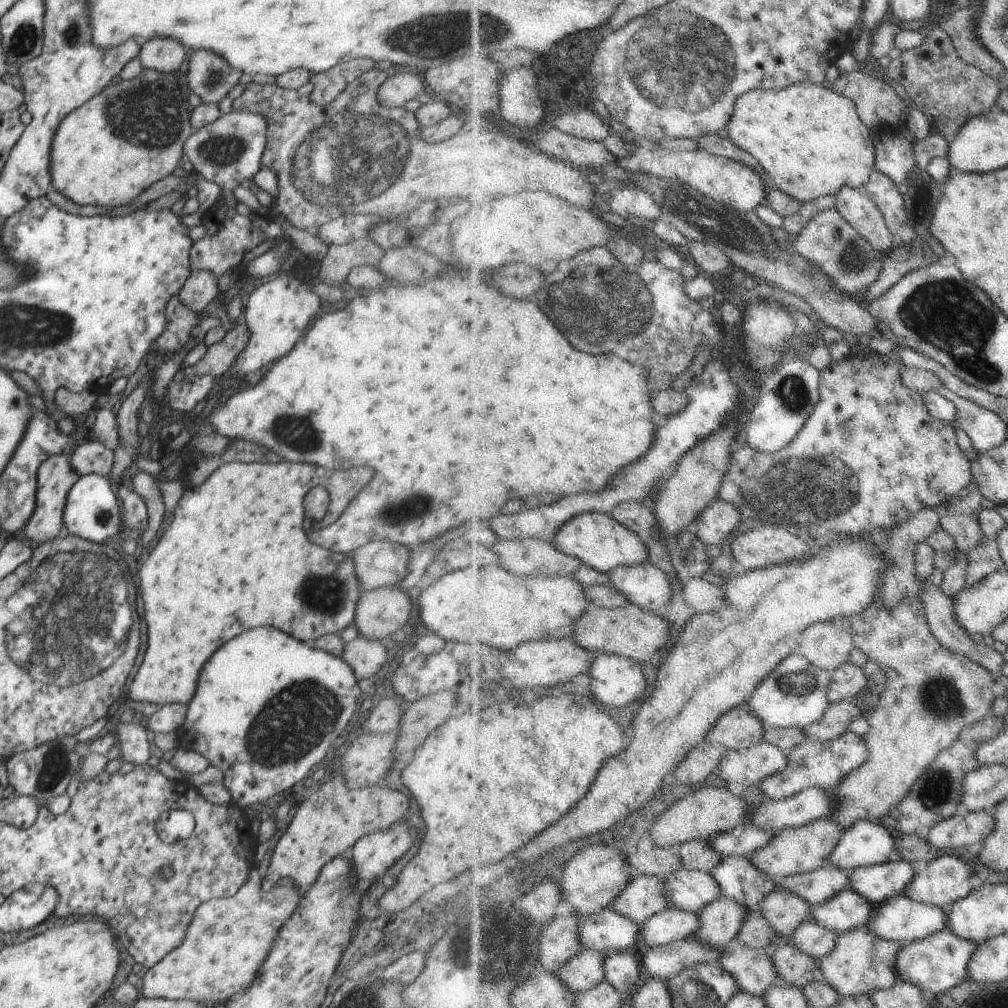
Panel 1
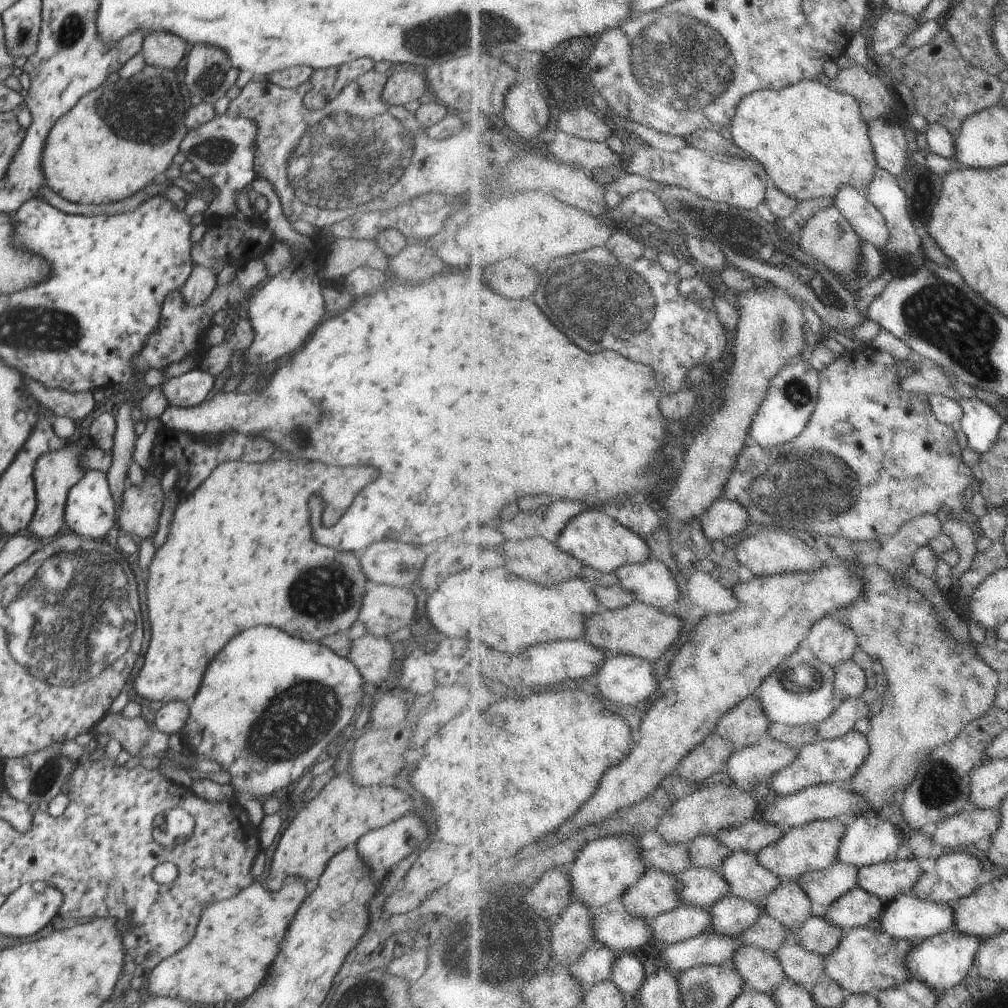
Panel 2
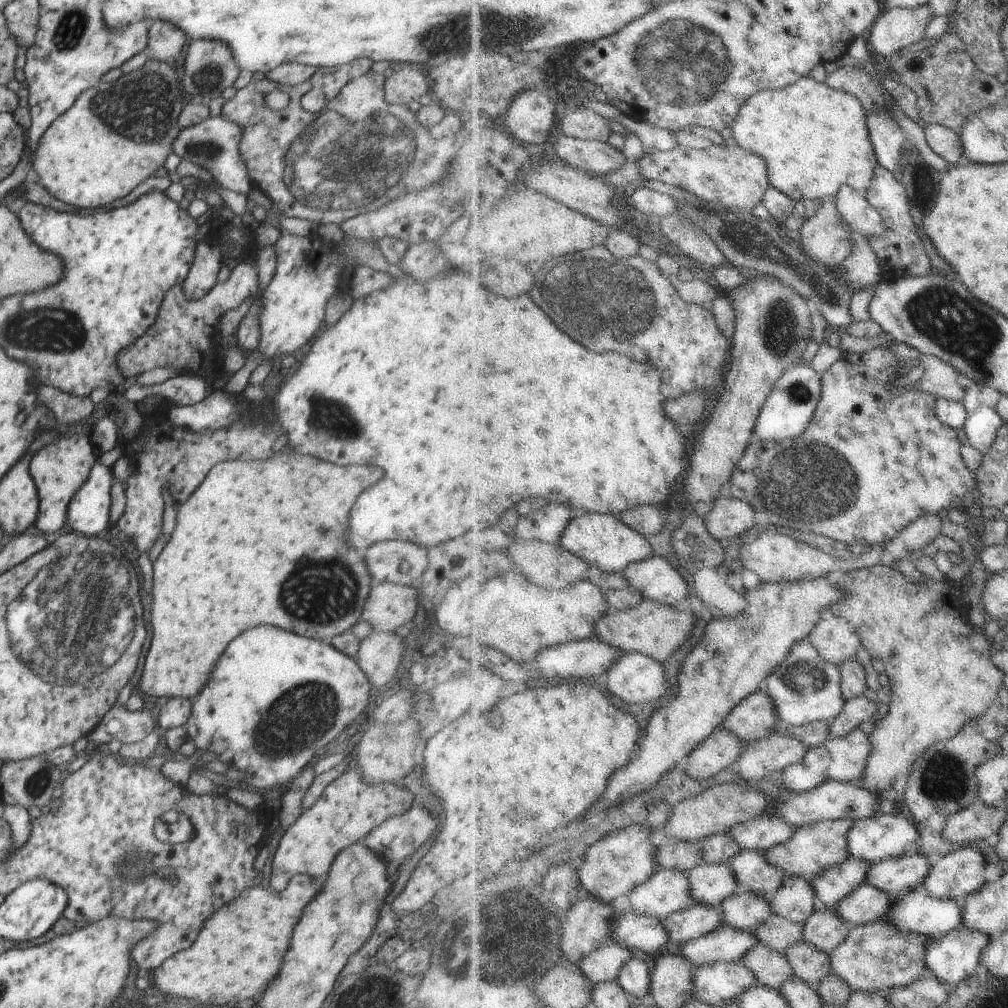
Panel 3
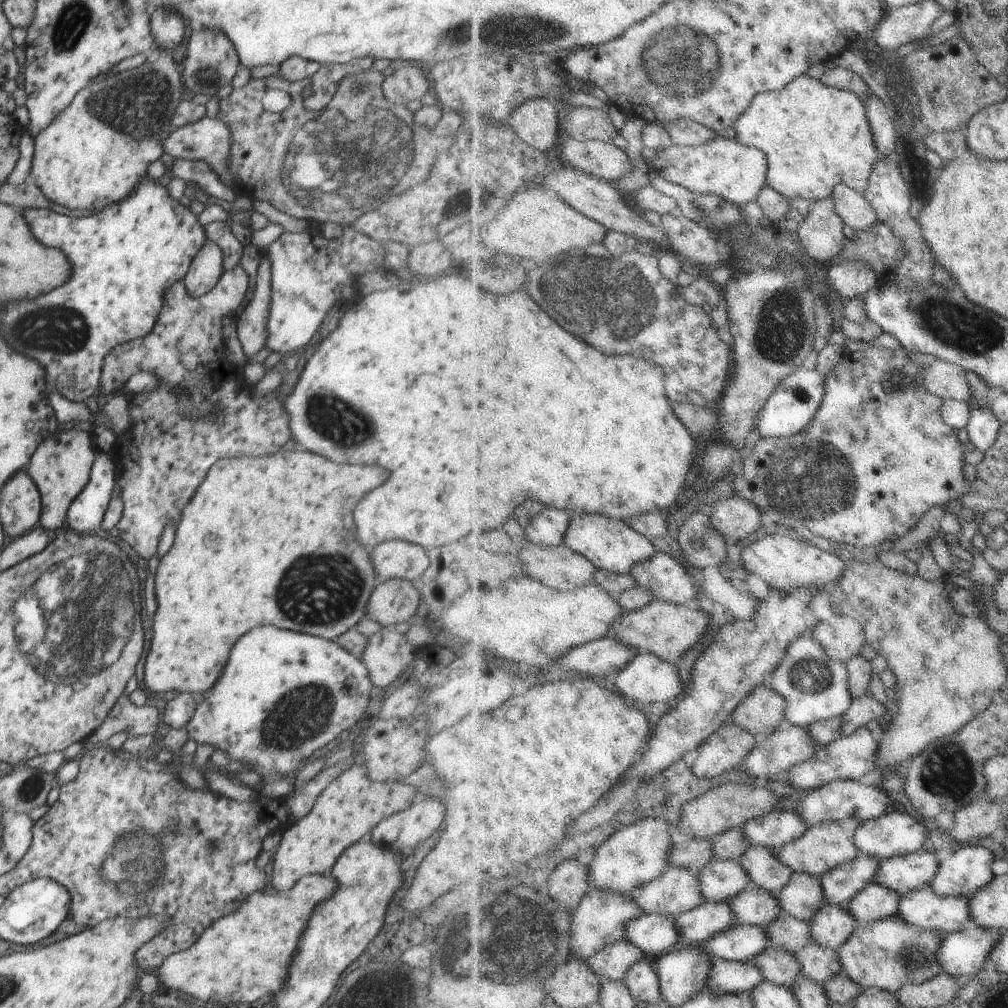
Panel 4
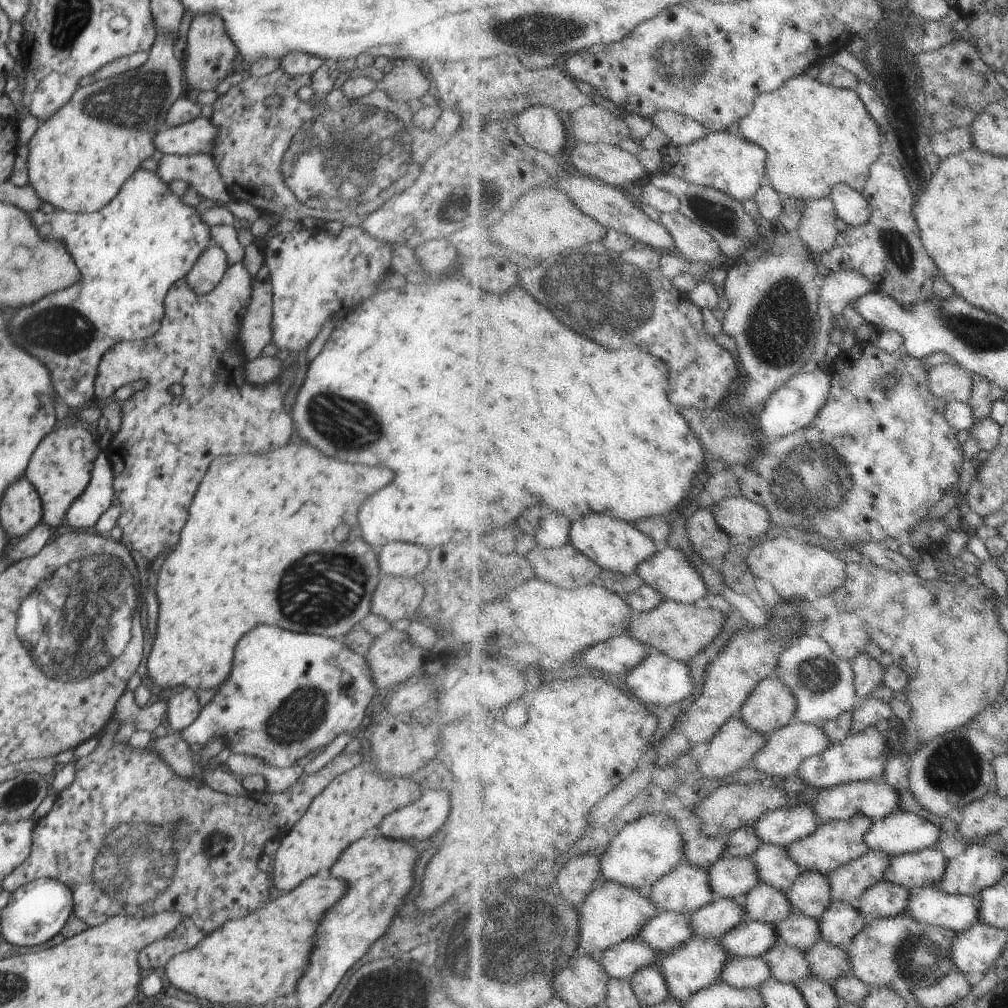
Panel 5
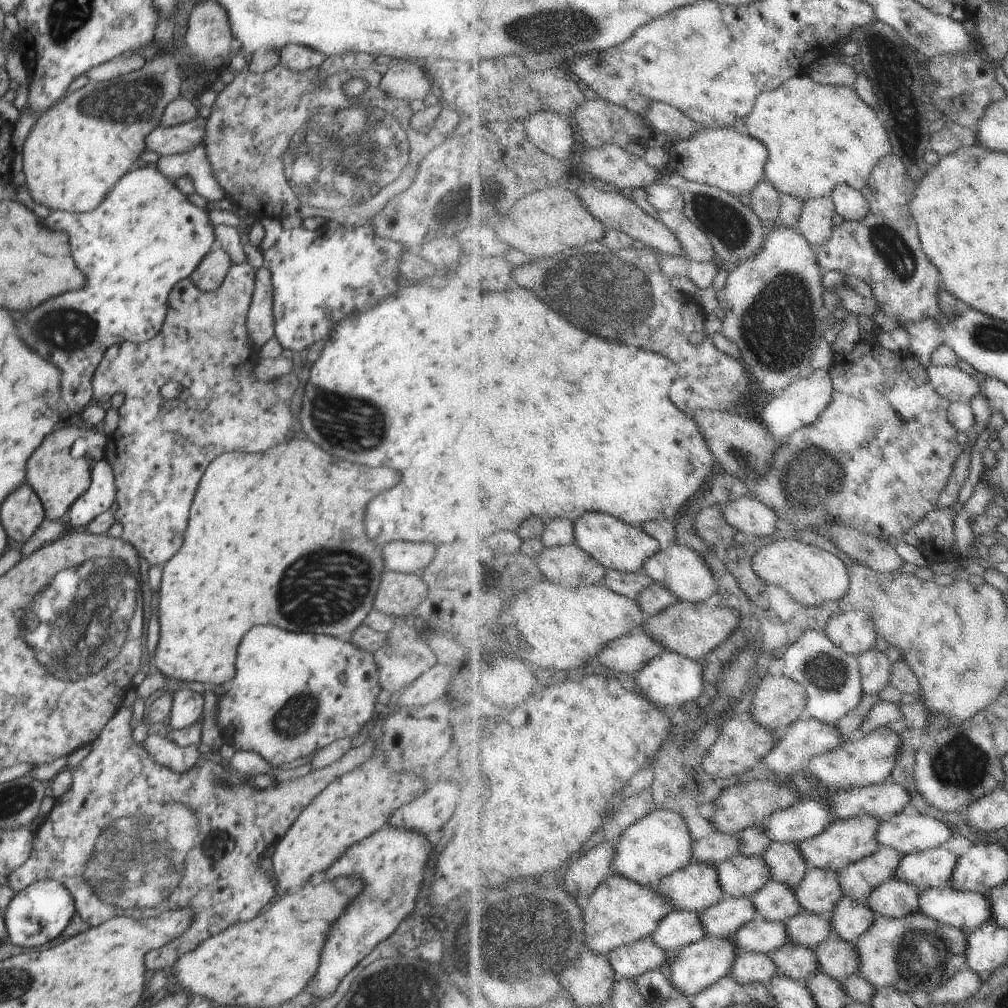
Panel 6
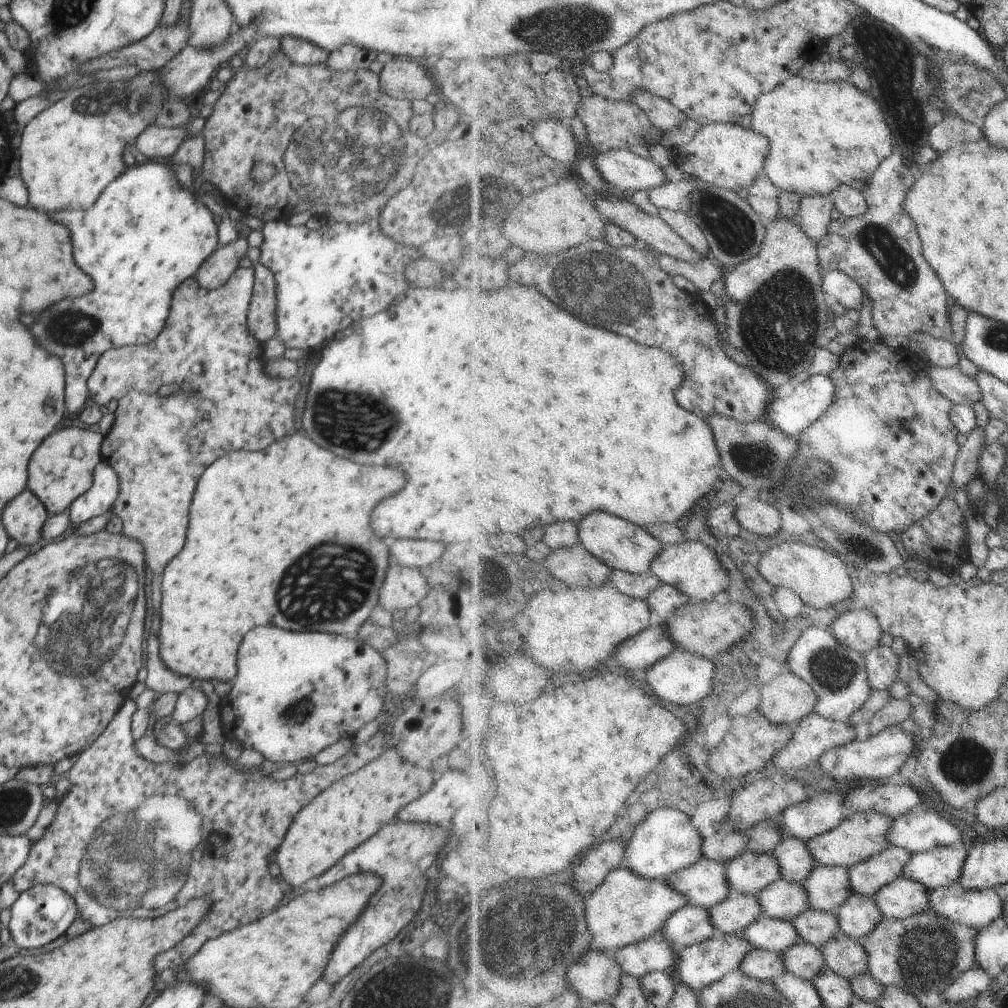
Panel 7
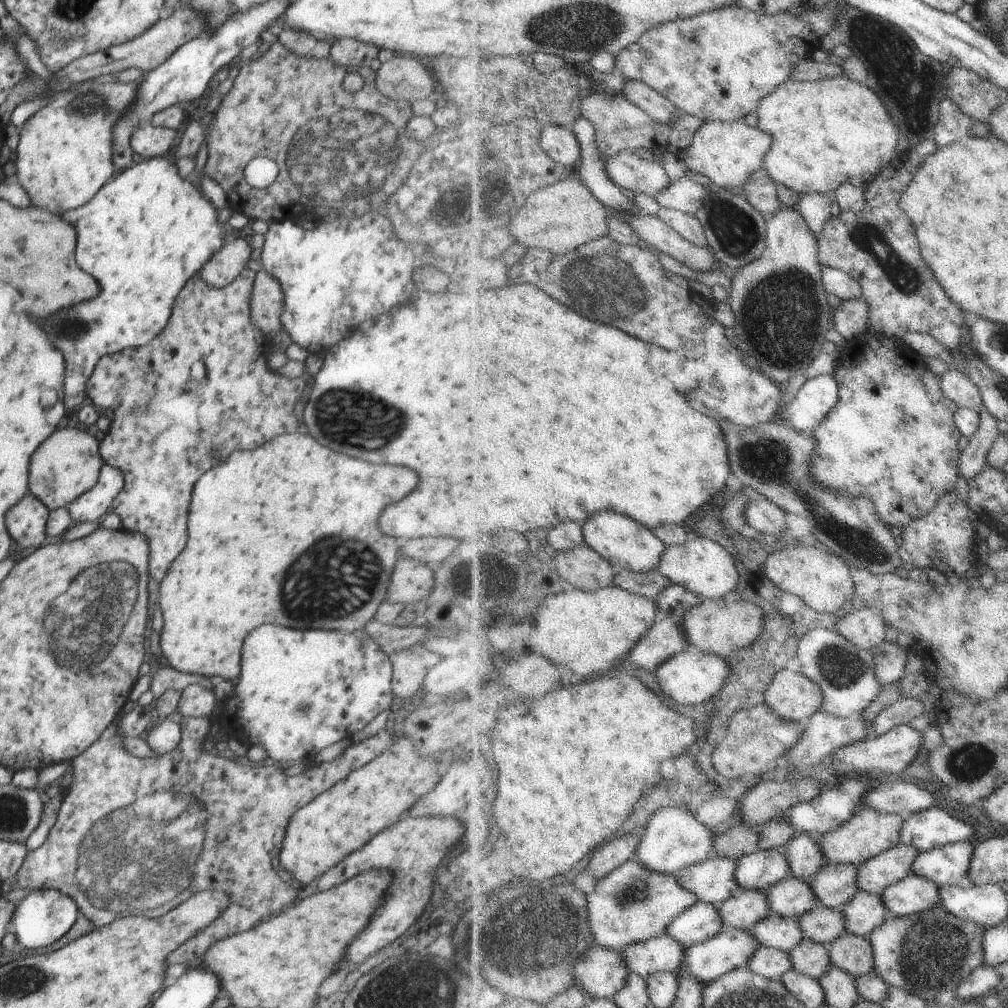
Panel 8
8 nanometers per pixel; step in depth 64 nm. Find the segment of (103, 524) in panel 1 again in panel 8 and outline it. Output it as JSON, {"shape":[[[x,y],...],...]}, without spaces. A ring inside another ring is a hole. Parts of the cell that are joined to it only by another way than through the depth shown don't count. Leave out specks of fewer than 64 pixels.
{"shape":[[[102,465],[98,482],[67,506],[74,523],[96,522],[111,512],[111,506],[124,488],[124,474],[119,468]]]}

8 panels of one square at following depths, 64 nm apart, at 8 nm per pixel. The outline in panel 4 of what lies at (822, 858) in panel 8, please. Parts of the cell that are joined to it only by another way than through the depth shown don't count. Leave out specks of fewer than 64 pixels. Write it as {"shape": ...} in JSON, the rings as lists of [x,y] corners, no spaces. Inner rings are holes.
{"shape":[[[766,846],[750,848],[741,862],[746,866],[746,872],[753,877],[754,887],[768,889],[778,898],[792,884],[796,870],[786,866],[786,862],[782,862],[775,852]]]}

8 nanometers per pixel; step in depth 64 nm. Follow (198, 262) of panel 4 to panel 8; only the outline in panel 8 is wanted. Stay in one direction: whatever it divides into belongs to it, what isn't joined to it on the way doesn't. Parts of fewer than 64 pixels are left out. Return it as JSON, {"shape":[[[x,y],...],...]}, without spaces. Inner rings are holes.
{"shape":[[[247,233],[237,234],[220,249],[200,270],[202,280],[214,288],[222,288],[232,284],[240,272],[246,269],[253,249]]]}

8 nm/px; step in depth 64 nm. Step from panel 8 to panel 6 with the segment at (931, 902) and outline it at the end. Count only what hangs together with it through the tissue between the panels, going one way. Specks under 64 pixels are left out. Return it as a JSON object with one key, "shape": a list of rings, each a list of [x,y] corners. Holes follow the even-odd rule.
{"shape":[[[891,879],[866,902],[878,917],[902,919],[920,912],[920,891],[908,882]]]}

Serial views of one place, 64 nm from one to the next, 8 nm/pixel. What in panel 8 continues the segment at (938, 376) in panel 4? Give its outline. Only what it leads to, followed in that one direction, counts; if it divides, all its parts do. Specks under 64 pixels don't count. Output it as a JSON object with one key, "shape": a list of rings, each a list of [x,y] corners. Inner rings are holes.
{"shape":[[[950,368],[941,376],[941,388],[950,400],[958,407],[980,411],[983,408],[982,392],[972,381],[959,370]]]}

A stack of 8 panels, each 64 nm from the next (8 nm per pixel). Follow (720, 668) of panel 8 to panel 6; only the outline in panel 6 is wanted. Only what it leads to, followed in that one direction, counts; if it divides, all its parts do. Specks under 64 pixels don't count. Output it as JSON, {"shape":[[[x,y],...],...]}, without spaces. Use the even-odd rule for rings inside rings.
{"shape":[[[668,651],[657,658],[654,658],[645,668],[638,672],[637,678],[632,682],[631,685],[637,685],[640,690],[654,702],[654,705],[658,705],[662,708],[666,708],[666,706],[684,706],[687,702],[691,702],[693,700],[699,700],[704,694],[704,666],[702,666],[702,662],[691,660],[689,657],[682,656],[681,653],[672,653]]]}

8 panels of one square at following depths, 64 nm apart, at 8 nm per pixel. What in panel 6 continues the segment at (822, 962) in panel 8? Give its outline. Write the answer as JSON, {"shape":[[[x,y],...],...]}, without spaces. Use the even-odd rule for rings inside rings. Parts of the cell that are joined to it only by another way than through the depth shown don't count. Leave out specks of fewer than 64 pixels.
{"shape":[[[789,941],[782,949],[770,954],[780,966],[780,975],[805,981],[820,972],[816,951]]]}

